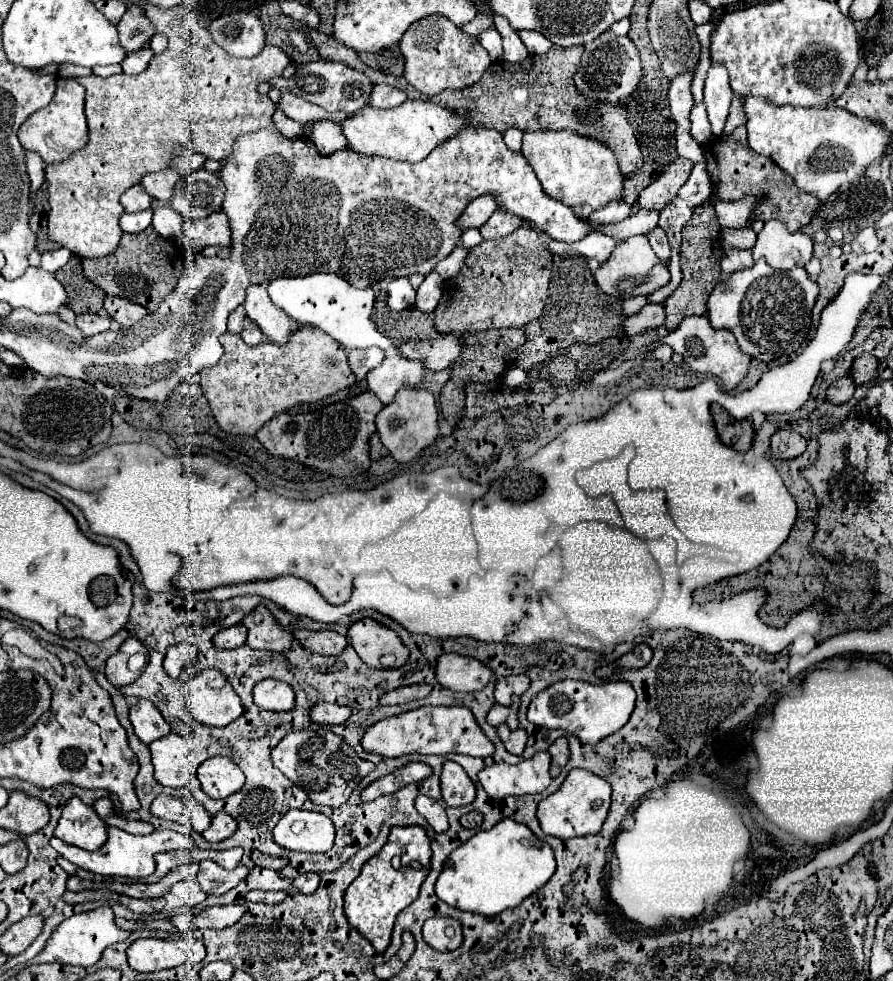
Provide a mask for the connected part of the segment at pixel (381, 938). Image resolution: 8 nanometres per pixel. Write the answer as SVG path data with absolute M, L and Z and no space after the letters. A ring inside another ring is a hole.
M396 826L392 828L386 846L362 866L360 876L346 888L344 912L348 922L364 938L368 938L378 952L388 948L396 916L418 898L418 890L430 872L430 858L430 838L422 826ZM394 856L402 858L402 866L398 870L394 870L390 864Z

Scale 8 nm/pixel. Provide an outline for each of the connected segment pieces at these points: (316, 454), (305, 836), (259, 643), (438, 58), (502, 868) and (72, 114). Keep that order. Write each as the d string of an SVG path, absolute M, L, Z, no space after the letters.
M364 392L356 398L330 404L316 412L278 414L256 432L256 438L272 456L290 458L310 468L330 472L332 476L354 476L370 468L368 438L376 432L374 416L380 410L382 402L372 392Z
M290 810L276 824L274 842L298 852L328 852L334 844L334 826L322 812Z
M258 604L248 616L244 616L242 624L248 628L246 644L254 650L284 652L292 646L292 634L278 626L264 604Z
M430 16L420 24L412 24L400 40L400 50L406 58L406 82L426 96L434 96L446 88L468 88L476 84L482 78L484 70L492 64L490 56L484 52L478 40L460 32L460 28L450 24L450 20L444 16Z
M512 818L500 820L490 830L476 832L446 858L444 870L436 880L436 896L448 906L482 916L496 916L508 908L516 908L522 900L538 892L556 870L552 848L546 842L542 842L540 848L524 846L524 838L530 840L536 836L526 824Z
M58 78L58 92L52 102L42 110L34 112L18 130L20 144L26 150L40 154L46 164L58 164L68 160L74 152L86 148L88 144L88 126L84 116L84 88L74 80Z

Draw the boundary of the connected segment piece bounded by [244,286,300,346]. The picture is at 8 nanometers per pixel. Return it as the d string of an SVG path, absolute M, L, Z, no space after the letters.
M248 286L246 288L246 300L244 300L244 310L250 320L254 320L264 338L276 344L286 344L290 332L300 328L296 320L290 320L284 312L278 312L274 304L270 304L270 296L264 286Z

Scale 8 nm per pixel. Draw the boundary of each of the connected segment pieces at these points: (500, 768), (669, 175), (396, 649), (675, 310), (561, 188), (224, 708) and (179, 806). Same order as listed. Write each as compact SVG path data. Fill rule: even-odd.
M538 752L530 760L522 760L516 766L492 764L484 768L478 778L490 798L538 794L552 782L550 774L550 752Z
M680 158L674 164L670 164L666 168L666 172L640 194L638 208L644 208L644 210L666 208L670 204L670 200L674 200L674 196L678 194L680 186L688 180L692 166L694 166L694 162L680 160Z
M372 618L354 622L348 628L348 640L356 654L362 658L362 662L368 664L370 668L382 668L380 666L382 654L396 656L396 664L392 668L400 668L408 660L408 648L402 644L398 634Z
M712 204L698 206L694 210L694 216L688 220L682 232L680 263L682 263L684 278L680 286L664 302L664 308L666 308L664 328L666 330L674 330L686 316L702 316L706 312L706 300L722 276L722 268L720 268L722 254L724 254L724 248L720 244L720 224L718 224L714 206Z
M570 130L524 132L522 154L530 162L544 192L574 210L584 204L600 210L608 206L608 202L622 198L624 176L618 172L614 154L596 140L582 138Z
M202 670L182 686L188 712L204 726L228 726L242 716L238 694L218 670Z
M160 794L154 798L150 812L156 818L164 818L164 820L192 826L196 832L204 832L212 820L210 814L204 810L204 806L198 804L192 796L176 798L176 796Z

